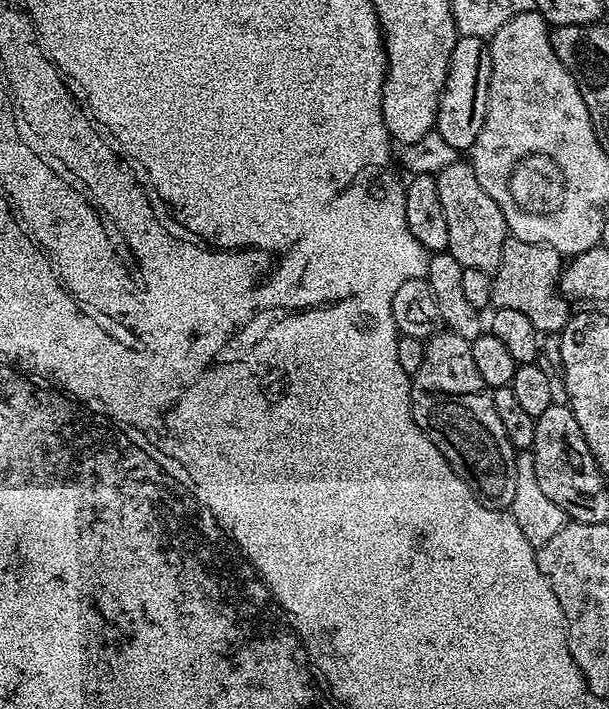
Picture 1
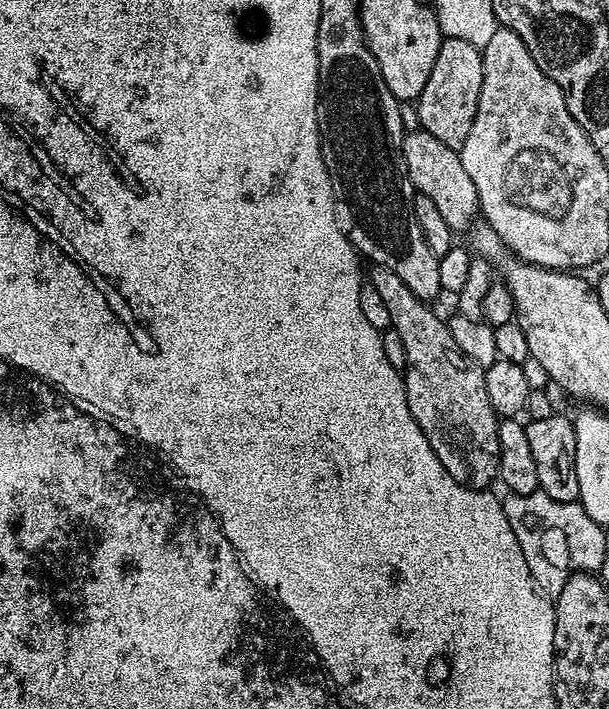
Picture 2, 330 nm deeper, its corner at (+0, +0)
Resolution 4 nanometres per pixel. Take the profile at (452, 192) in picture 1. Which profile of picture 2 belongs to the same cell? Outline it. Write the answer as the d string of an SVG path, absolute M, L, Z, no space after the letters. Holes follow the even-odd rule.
M421 130L405 135L404 157L413 189L419 195L430 198L434 206L438 206L442 219L446 222L446 226L450 226L453 234L464 231L467 233L477 223L481 211L478 190L474 190L474 181L470 179L470 174L466 174L466 166L462 166L459 151L438 142L434 134Z

